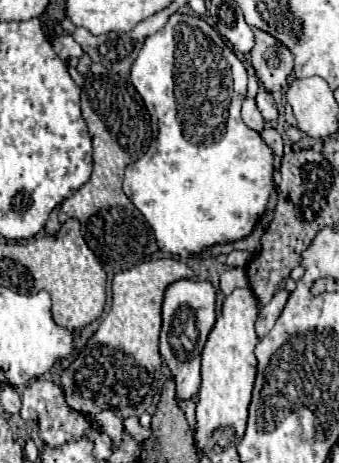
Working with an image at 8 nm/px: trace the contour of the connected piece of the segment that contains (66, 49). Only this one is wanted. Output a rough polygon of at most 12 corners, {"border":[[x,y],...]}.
{"border":[[70,34],[56,37],[52,45],[57,56],[64,61],[80,58],[81,46]]}

